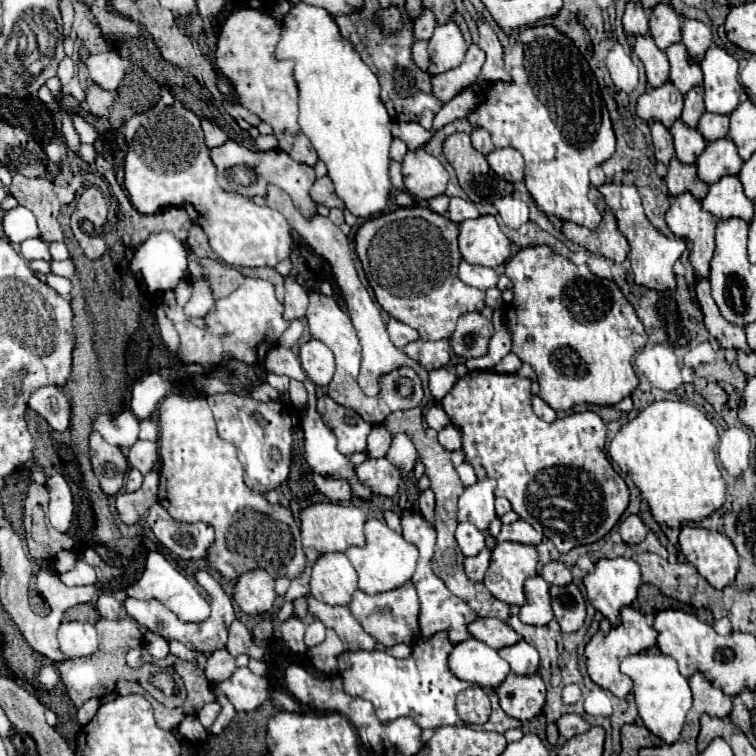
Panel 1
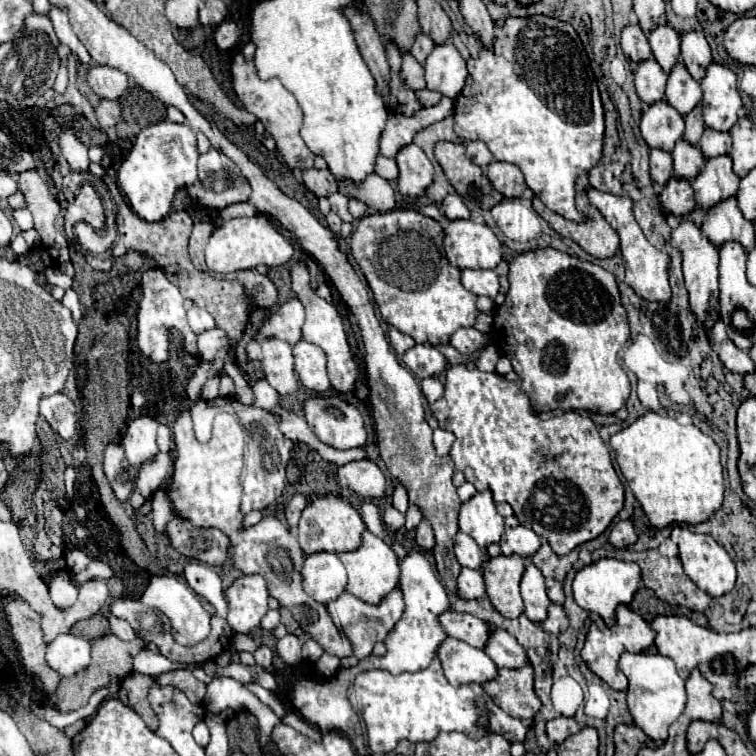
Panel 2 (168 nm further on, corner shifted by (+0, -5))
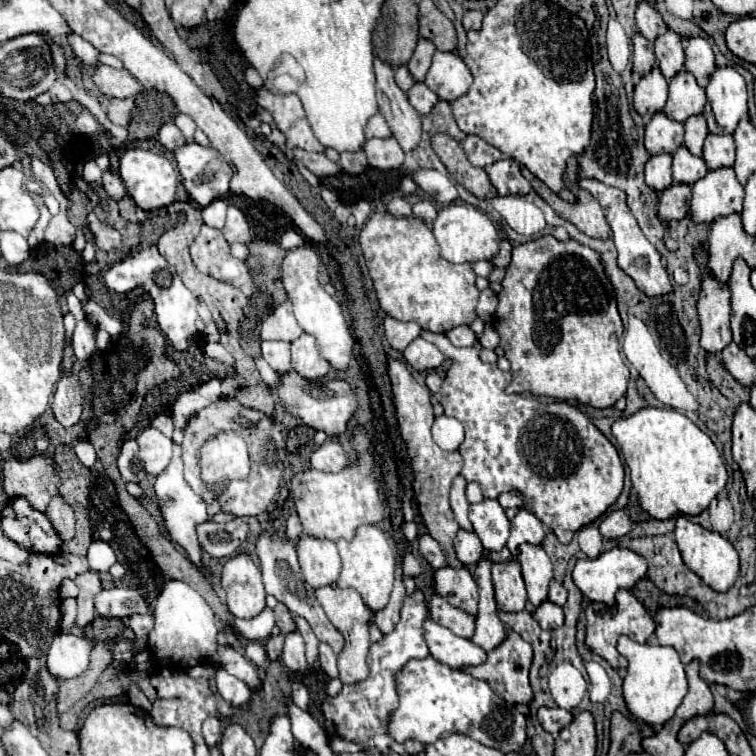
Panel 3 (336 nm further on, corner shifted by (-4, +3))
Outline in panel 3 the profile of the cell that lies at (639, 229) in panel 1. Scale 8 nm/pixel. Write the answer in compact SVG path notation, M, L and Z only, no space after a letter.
M579 179L577 185L581 189L585 189L585 191L589 191L601 203L601 207L605 211L605 217L607 217L607 223L609 223L611 233L613 233L611 239L613 239L613 243L617 247L617 265L635 281L639 291L643 291L649 297L671 293L673 285L671 285L671 279L667 275L667 269L661 263L661 255L657 253L657 249L641 233L635 217L631 215L627 203L625 203L625 193L621 189L617 189L617 187L603 185L597 179Z

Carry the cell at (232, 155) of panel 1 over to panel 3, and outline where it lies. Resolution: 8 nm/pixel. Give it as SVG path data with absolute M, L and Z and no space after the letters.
M187 143L175 149L173 157L177 161L185 191L201 207L209 205L213 199L223 197L229 191L233 167L221 161L215 149Z

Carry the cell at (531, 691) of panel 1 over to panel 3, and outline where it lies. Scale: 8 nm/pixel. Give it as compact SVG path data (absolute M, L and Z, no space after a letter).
M507 629L507 639L495 647L495 651L487 653L487 661L481 663L479 667L463 667L461 671L467 671L469 675L475 675L475 679L483 679L491 685L491 689L507 703L529 703L533 699L533 691L529 685L529 667L533 659L533 649L527 641L523 641L515 631Z

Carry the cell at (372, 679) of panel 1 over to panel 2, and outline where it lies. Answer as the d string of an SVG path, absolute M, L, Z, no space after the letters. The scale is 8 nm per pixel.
M433 659L431 665L417 673L401 673L391 675L389 671L363 671L357 675L353 689L347 691L347 697L353 707L361 709L369 745L375 753L389 753L397 747L401 739L409 739L413 743L419 741L433 741L441 731L459 731L473 739L481 739L487 735L487 731L479 729L475 719L477 713L485 707L489 711L489 731L503 735L507 741L523 741L527 727L519 721L507 715L503 709L499 709L493 699L485 693L483 701L483 689L477 685L459 685L453 687L439 665L439 659Z

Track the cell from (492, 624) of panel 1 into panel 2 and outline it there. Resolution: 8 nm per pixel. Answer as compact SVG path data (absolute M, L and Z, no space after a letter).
M447 611L439 617L439 621L449 637L461 639L477 649L485 649L487 639L491 637L491 627L485 621L481 621L469 613Z

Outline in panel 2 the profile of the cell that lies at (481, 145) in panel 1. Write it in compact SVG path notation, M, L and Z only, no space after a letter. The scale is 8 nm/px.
M467 141L465 149L467 149L467 157L473 159L481 169L485 169L493 161L493 155L483 141Z

